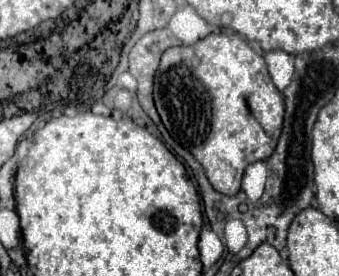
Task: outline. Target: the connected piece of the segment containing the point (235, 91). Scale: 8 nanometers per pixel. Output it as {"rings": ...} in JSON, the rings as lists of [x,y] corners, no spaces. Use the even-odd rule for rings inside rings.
{"rings":[[[212,33],[200,43],[166,49],[154,79],[154,103],[168,133],[196,157],[212,187],[224,195],[240,191],[244,169],[254,161],[266,161],[282,131],[284,99],[268,75],[264,57],[236,33]]]}

